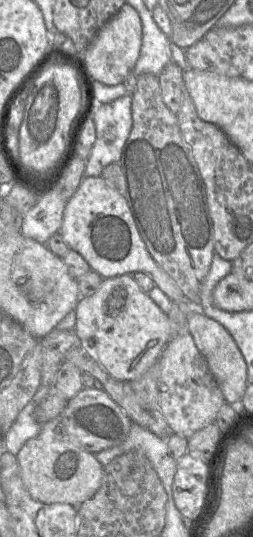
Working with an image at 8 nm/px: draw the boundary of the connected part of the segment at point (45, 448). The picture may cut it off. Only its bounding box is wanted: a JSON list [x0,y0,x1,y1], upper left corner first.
[17,417,103,505]

